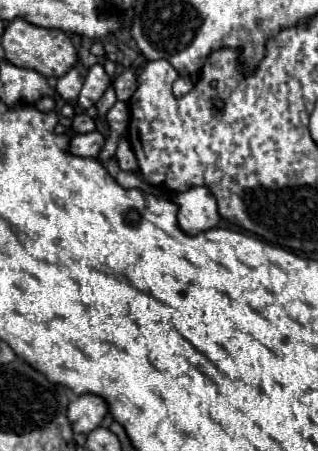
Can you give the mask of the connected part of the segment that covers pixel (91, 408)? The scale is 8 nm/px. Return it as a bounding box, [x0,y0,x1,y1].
[67,394,109,434]

